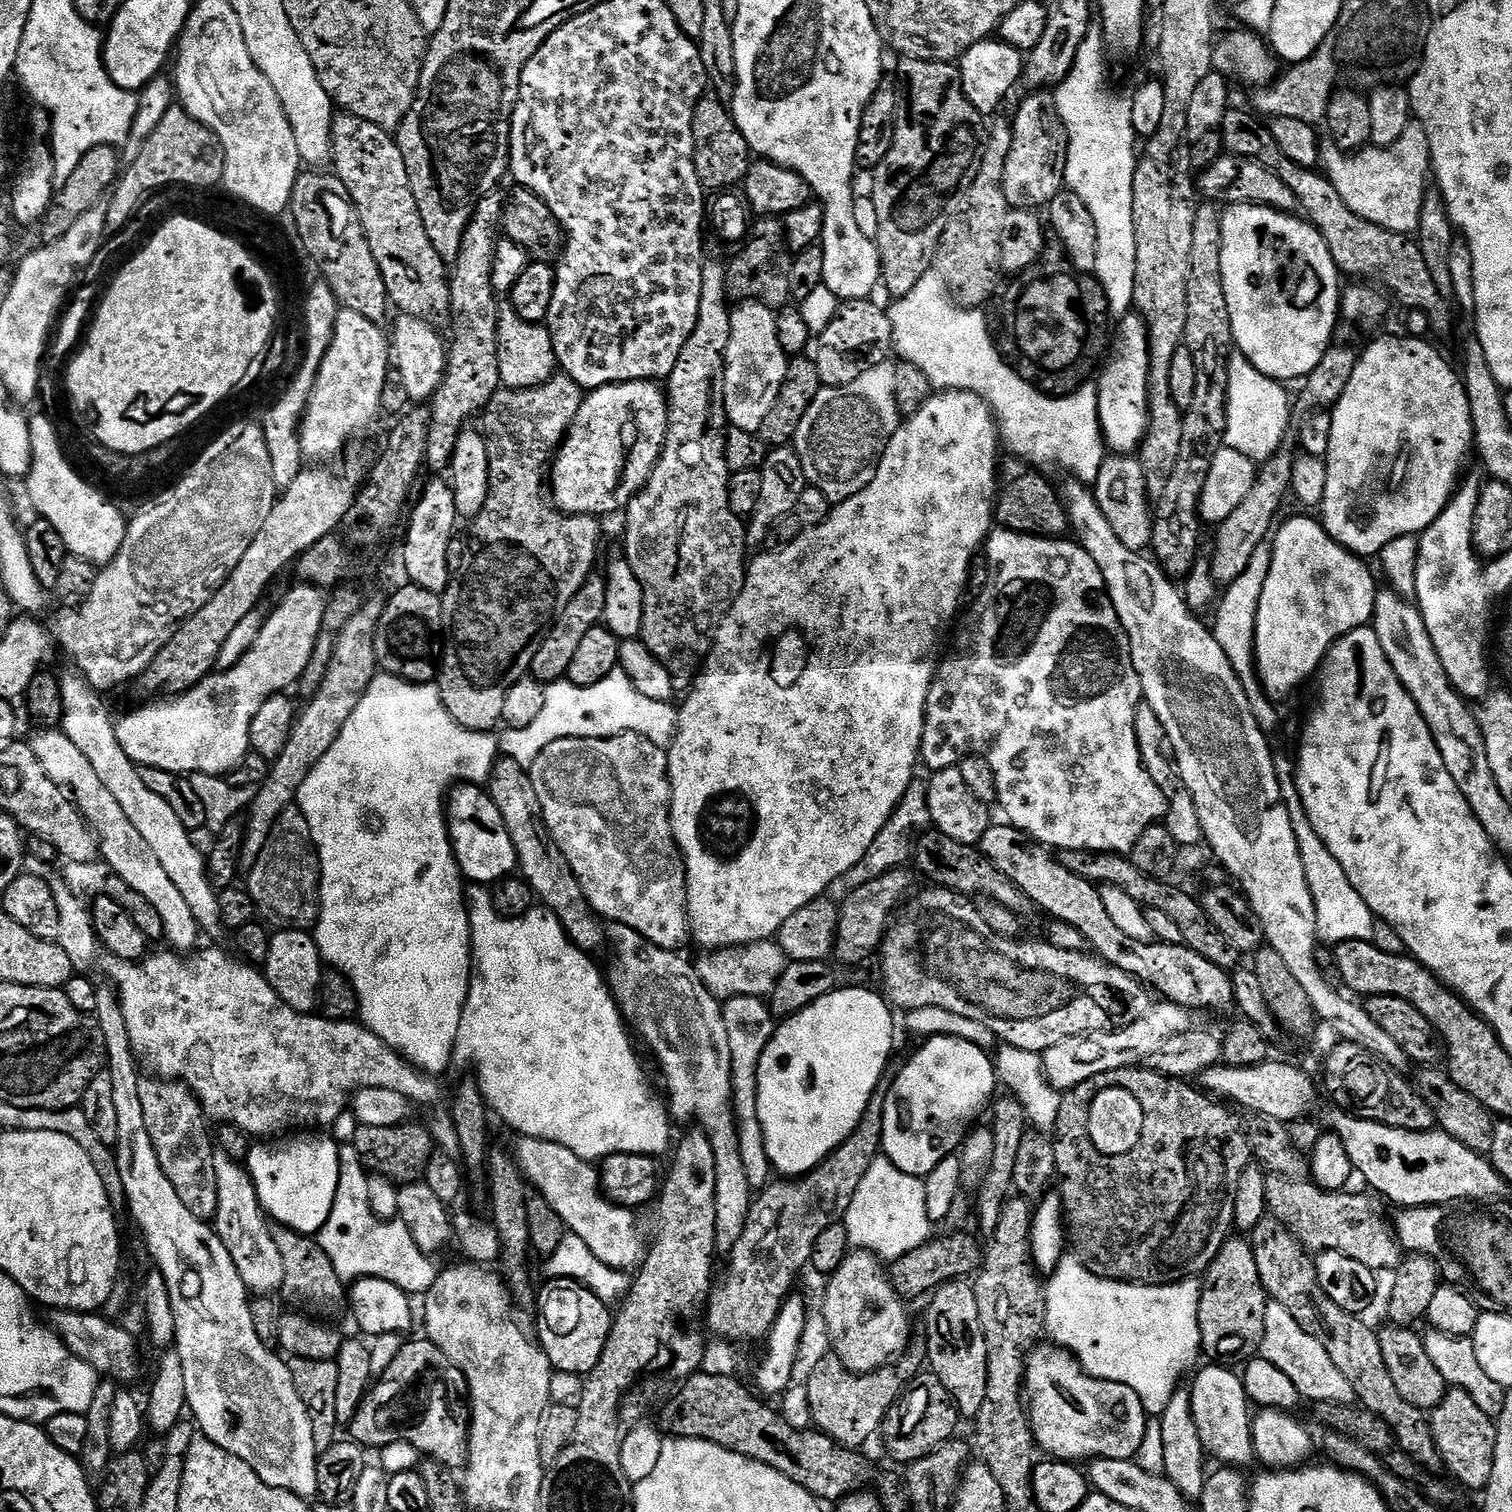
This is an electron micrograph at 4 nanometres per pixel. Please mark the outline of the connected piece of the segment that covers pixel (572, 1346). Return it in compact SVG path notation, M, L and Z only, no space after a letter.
M552 1278L544 1289L539 1289L539 1308L540 1317L536 1320L535 1335L553 1369L557 1373L591 1372L608 1341L614 1319L613 1309L608 1309L611 1307L599 1300L587 1284L580 1284L571 1278Z

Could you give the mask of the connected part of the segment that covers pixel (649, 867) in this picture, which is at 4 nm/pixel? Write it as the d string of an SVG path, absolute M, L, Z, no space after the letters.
M624 732L620 736L611 736L610 738L558 738L558 742L550 742L550 746L546 746L546 750L542 750L534 757L530 765L530 775L534 782L534 790L538 794L538 802L542 802L542 814L544 821L548 827L548 833L554 838L554 842L558 842L558 850L562 850L562 854L566 854L566 862L570 862L570 870L574 870L574 878L578 878L578 882L584 891L584 899L588 901L593 912L605 921L614 924L625 924L630 926L630 930L634 930L638 934L642 934L642 938L646 938L654 946L659 948L671 948L673 950L683 949L684 943L689 943L690 929L688 927L688 891L686 890L686 870L684 869L684 859L680 853L678 842L674 838L674 830L670 822L670 810L668 807L672 804L672 787L670 786L670 778L668 777L668 753L665 749L658 747L654 742L650 742L646 737L639 736L637 732Z

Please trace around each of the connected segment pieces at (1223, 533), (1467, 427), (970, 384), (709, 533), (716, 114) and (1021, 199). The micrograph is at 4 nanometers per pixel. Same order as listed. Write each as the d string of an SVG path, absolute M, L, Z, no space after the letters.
M1281 446L1277 449L1267 461L1259 465L1256 481L1250 489L1250 494L1247 494L1228 518L1219 523L1216 530L1218 531L1216 550L1213 560L1210 560L1210 571L1217 585L1232 584L1242 574L1242 570L1245 570L1249 565L1250 558L1253 557L1254 550L1258 545L1269 539L1270 533L1277 523L1276 515L1279 514L1284 499L1289 499L1292 491L1295 461L1296 456L1288 449L1288 446Z
M1384 336L1376 340L1365 352L1359 353L1354 374L1350 374L1350 382L1346 382L1346 390L1342 398L1338 398L1335 408L1331 409L1333 426L1330 431L1329 450L1326 455L1328 473L1326 474L1326 494L1319 506L1318 512L1322 517L1324 529L1330 532L1335 540L1343 541L1344 532L1340 527L1345 524L1352 528L1348 536L1352 541L1347 541L1348 547L1355 556L1361 558L1379 557L1380 552L1390 542L1403 536L1416 536L1425 532L1431 524L1446 510L1446 506L1452 501L1452 495L1461 483L1460 471L1468 464L1468 455L1473 455L1474 441L1476 439L1476 427L1470 414L1470 398L1464 389L1464 381L1461 373L1456 372L1448 365L1448 360L1432 344L1424 340L1411 340L1408 336Z
M930 270L922 278L918 278L918 286L914 286L910 294L899 297L893 304L896 305L888 312L893 326L892 342L895 355L900 355L899 359L903 363L918 366L926 374L933 389L973 392L984 397L996 418L999 439L1011 455L1019 456L1021 460L1037 466L1061 464L1066 471L1073 472L1072 476L1081 484L1095 485L1098 470L1102 470L1106 455L1104 434L1100 430L1095 383L1085 382L1079 388L1069 391L1069 396L1047 396L1046 393L1039 392L1034 386L1035 383L1023 380L1015 368L1000 355L985 313L957 304L939 271Z
M712 258L705 259L702 270L702 302L698 302L698 322L686 342L682 346L682 354L678 354L678 362L674 370L666 378L666 395L668 398L668 433L664 438L664 448L660 451L660 460L657 461L644 488L628 503L623 513L624 519L624 552L623 559L627 560L630 570L634 570L634 578L638 578L638 586L642 586L642 602L644 613L642 614L642 630L639 639L649 648L654 656L669 671L676 682L691 681L699 673L703 663L708 659L708 651L716 641L716 631L720 628L720 621L728 615L729 608L736 600L736 596L742 590L746 575L746 556L744 560L744 548L746 549L746 524L741 517L730 510L730 498L728 497L728 477L730 475L726 458L724 457L724 437L726 431L726 417L724 415L724 359L726 350L730 346L730 322L732 321L732 308L726 290L727 267L723 263Z
M716 95L701 96L694 110L692 129L694 130L694 166L705 189L732 190L735 189L732 188L735 184L736 187L743 185L750 163L750 149L746 138L742 138L738 126L732 120L729 107Z
M1032 90L1020 104L1020 113L1011 121L1012 145L1010 158L1006 158L1006 174L1004 175L1004 193L1009 208L1027 208L1040 210L1048 206L1053 198L1065 187L1064 171L1068 161L1068 131L1064 128L1062 118L1058 114L1055 95L1048 90Z

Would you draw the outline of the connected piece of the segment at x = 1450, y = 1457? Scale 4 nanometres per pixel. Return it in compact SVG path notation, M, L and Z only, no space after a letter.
M1452 1388L1437 1408L1431 1409L1432 1433L1442 1457L1443 1467L1456 1475L1455 1483L1468 1488L1483 1490L1490 1482L1490 1470L1494 1470L1494 1442L1496 1420L1482 1414L1481 1408L1466 1394L1466 1390Z

